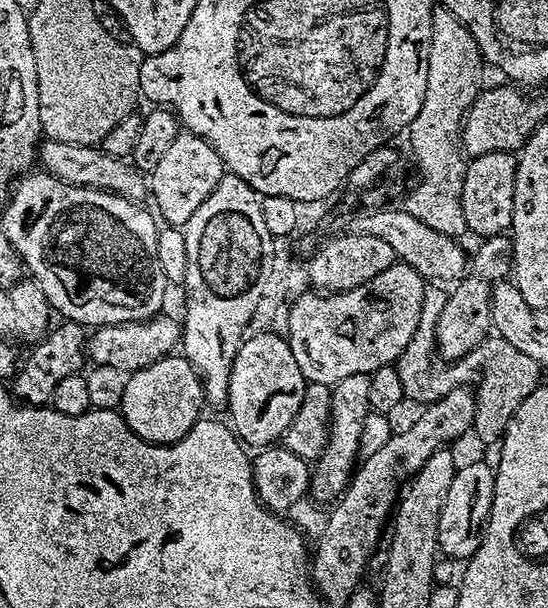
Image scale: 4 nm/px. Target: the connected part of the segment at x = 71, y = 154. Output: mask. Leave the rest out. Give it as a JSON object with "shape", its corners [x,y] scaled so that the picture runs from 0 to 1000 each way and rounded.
{"shape":[[[80,229],[68,245],[68,263],[77,281],[120,303],[139,303],[150,309],[181,309],[188,316],[210,316],[248,332],[270,321],[272,309],[265,301],[263,285],[248,280],[245,270],[224,260],[212,260],[190,250],[181,240],[153,240]]]}

